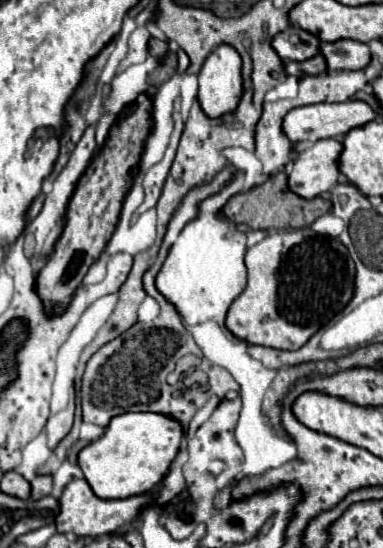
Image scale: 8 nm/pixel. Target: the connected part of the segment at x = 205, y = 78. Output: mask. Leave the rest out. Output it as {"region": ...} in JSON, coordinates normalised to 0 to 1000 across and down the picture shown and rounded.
{"region":[[[574,82],[533,111],[517,137],[517,188],[548,217],[616,203],[632,159],[632,111],[611,86]]]}

